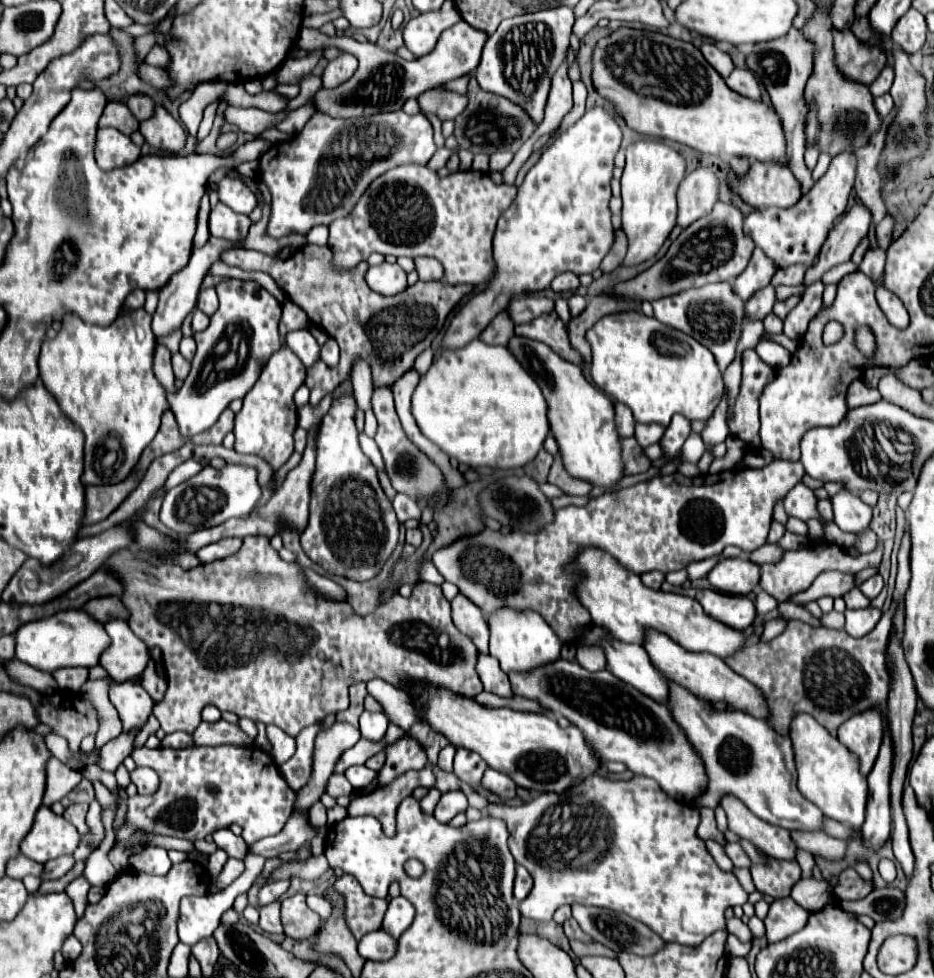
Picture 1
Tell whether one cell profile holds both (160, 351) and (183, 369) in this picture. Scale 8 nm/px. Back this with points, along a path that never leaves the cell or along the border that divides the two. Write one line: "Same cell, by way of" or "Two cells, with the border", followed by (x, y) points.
Two cells, with the border (174, 353), (172, 357), (172, 362), (173, 373), (175, 373), (176, 378)

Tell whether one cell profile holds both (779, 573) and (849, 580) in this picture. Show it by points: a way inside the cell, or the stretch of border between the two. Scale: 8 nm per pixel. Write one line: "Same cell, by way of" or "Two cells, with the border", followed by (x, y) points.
Two cells, with the border (789, 600), (789, 597), (801, 593), (801, 591), (806, 591), (815, 582), (815, 579), (825, 571), (837, 570), (843, 573), (858, 575)

